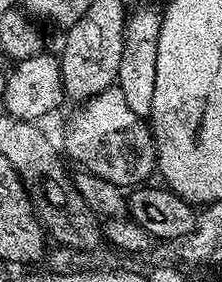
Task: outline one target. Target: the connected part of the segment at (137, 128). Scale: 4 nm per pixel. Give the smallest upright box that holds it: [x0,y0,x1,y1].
[61,86,157,190]

